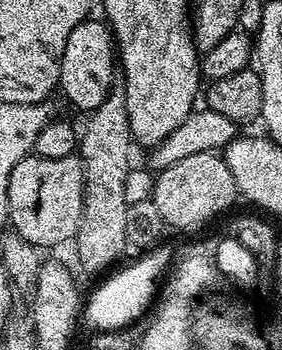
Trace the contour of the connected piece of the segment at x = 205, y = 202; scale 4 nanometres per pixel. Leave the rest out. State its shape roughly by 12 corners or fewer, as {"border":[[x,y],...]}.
{"border":[[219,152],[181,158],[155,177],[168,229],[187,232],[237,200]]}

